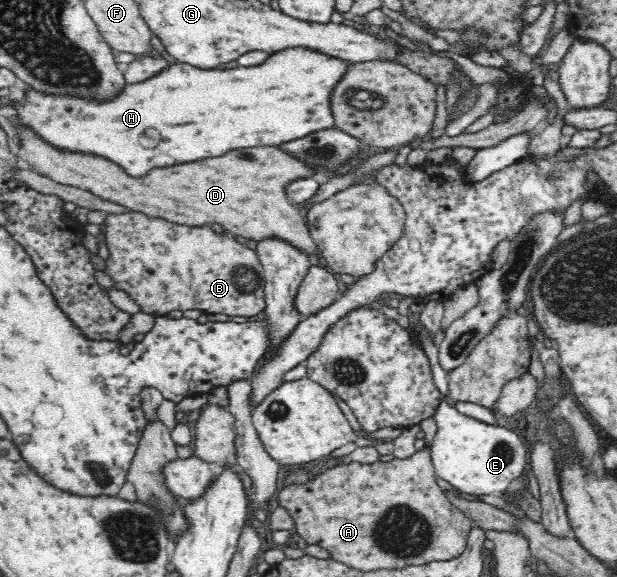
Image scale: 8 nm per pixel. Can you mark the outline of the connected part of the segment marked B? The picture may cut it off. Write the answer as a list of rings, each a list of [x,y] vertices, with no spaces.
[[[129,211],[108,214],[102,225],[101,238],[110,252],[103,270],[114,280],[114,286],[132,298],[144,313],[163,315],[172,310],[196,309],[205,313],[229,316],[254,316],[265,307],[265,270],[258,255],[238,238],[215,232],[210,225],[174,225],[162,218]]]

